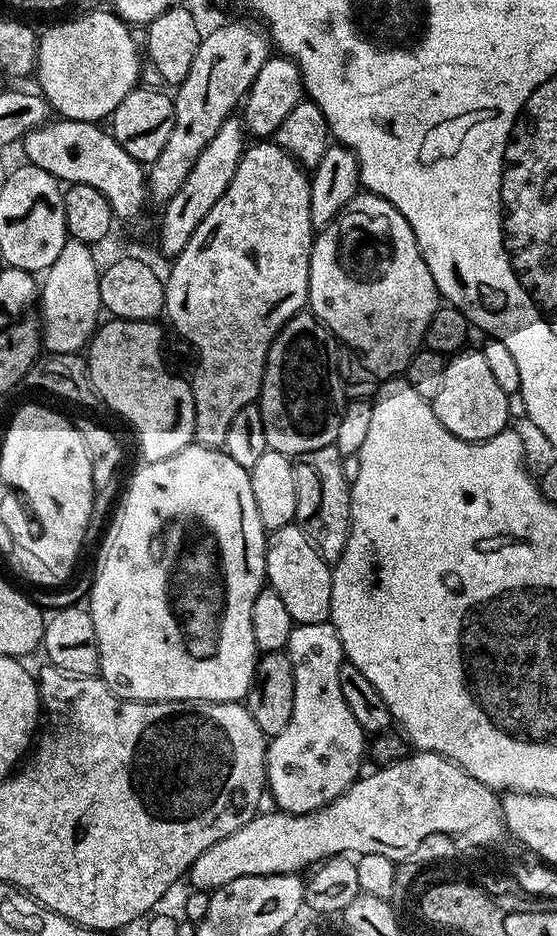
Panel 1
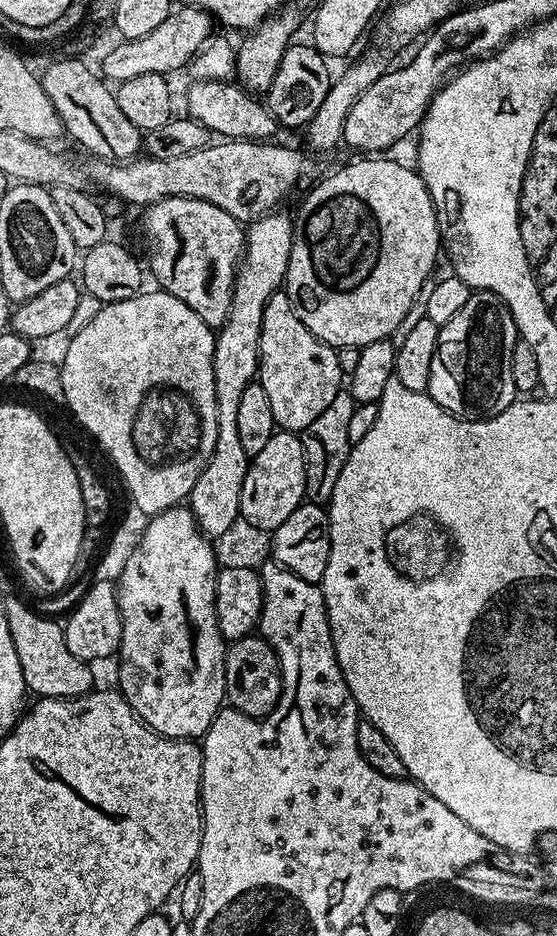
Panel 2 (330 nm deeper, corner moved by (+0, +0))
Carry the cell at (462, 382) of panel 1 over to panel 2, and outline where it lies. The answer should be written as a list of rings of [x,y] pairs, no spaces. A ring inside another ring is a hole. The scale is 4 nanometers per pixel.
[[[473,291],[472,296],[466,298],[466,306],[462,306],[462,310],[458,310],[450,322],[440,325],[438,350],[434,350],[434,362],[430,362],[427,390],[437,408],[443,408],[445,413],[472,422],[483,422],[492,416],[500,416],[502,410],[513,407],[518,393],[514,378],[510,375],[510,354],[514,354],[517,339],[516,323],[508,307],[493,292]]]

